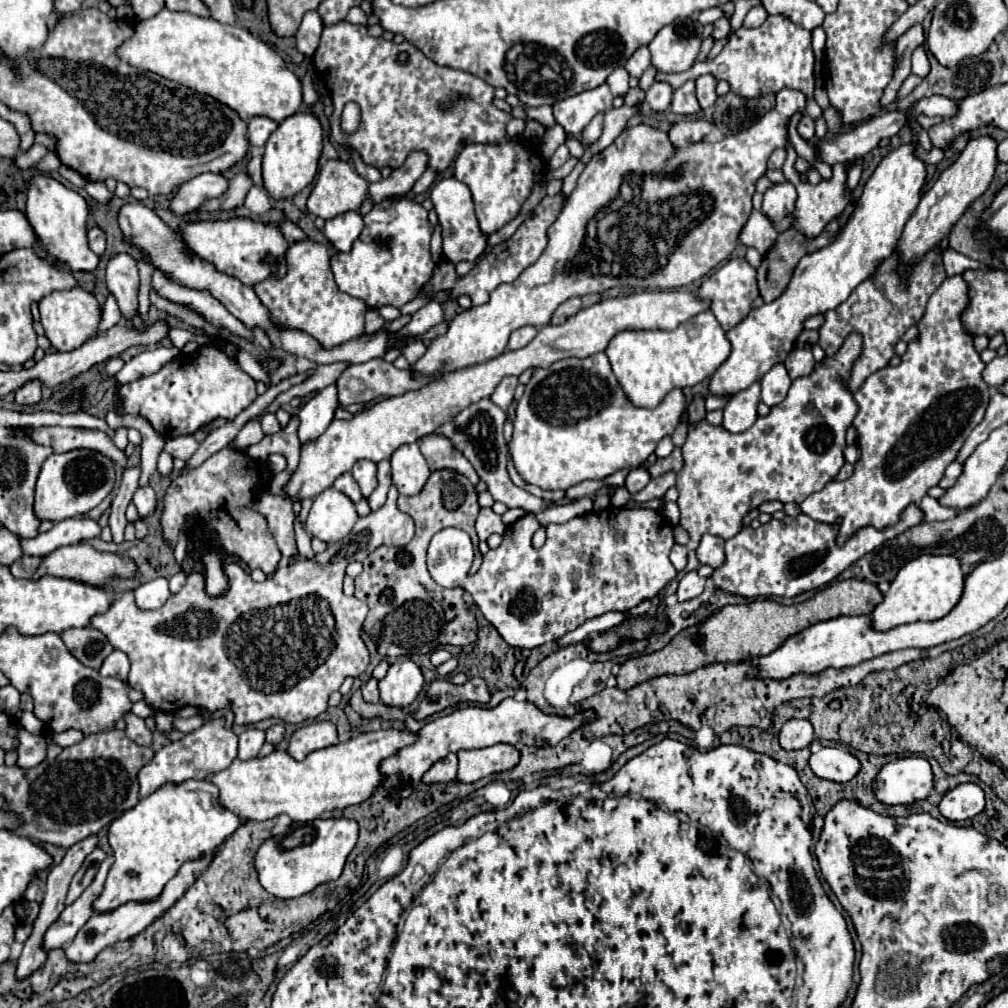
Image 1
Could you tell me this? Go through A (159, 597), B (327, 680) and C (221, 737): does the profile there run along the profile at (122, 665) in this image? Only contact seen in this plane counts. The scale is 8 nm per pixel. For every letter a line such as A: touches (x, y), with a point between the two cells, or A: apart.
A: apart
B: touches (128, 660)
C: apart

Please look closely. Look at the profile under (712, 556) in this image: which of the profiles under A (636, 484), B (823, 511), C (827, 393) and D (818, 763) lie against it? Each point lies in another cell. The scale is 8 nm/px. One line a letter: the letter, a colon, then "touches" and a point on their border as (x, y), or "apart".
A: apart
B: apart
C: touches (710, 534)
D: apart

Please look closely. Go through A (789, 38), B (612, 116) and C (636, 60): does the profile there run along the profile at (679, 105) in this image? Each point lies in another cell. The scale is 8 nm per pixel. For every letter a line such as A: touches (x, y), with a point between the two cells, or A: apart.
A: touches (684, 83)
B: apart
C: apart

